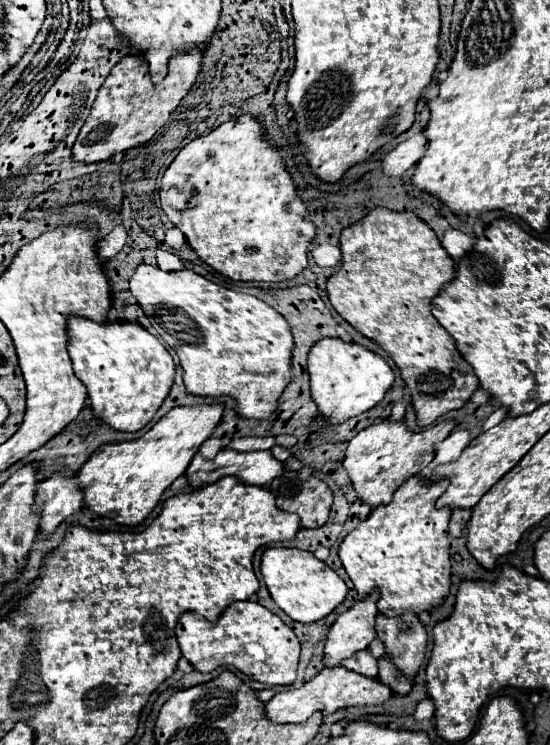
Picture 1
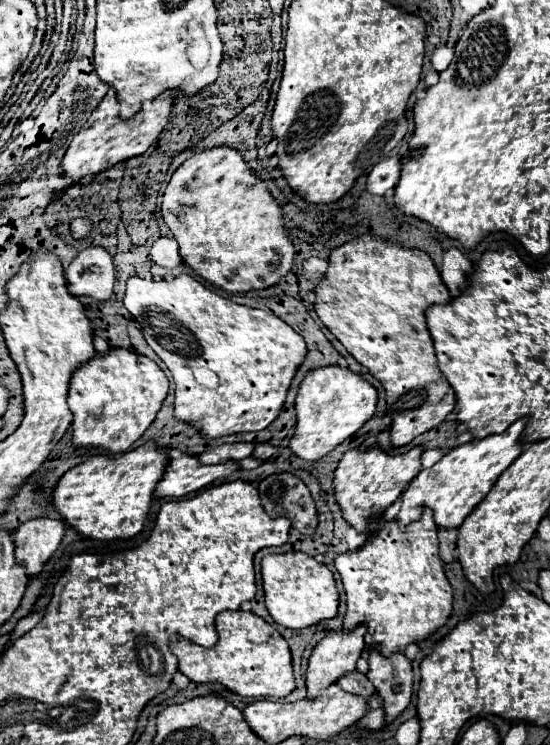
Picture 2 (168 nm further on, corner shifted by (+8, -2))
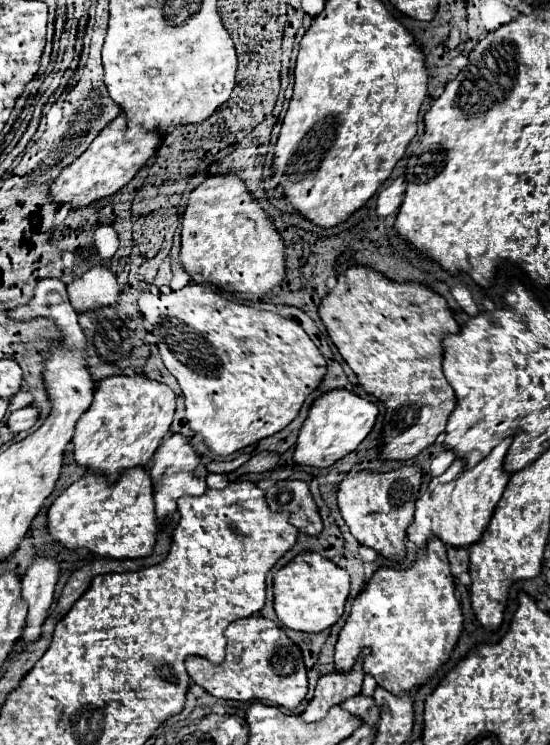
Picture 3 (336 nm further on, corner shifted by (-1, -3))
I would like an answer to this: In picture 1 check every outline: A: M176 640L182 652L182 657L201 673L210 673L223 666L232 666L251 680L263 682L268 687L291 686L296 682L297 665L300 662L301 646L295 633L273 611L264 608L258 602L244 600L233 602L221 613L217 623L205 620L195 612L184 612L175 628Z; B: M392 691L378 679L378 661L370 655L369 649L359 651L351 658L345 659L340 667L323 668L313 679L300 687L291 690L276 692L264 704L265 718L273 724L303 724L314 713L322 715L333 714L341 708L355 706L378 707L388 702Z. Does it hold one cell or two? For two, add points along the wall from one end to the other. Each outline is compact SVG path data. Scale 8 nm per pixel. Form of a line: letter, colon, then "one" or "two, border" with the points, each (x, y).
A: one
B: two, border (342, 665), (358, 674), (377, 679)

